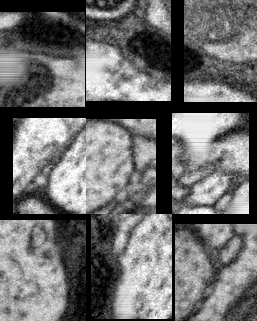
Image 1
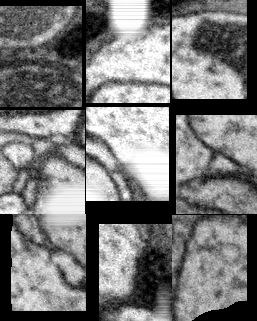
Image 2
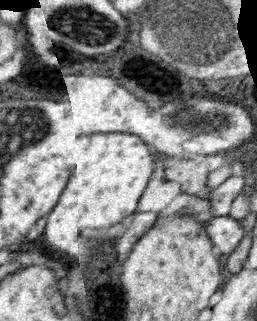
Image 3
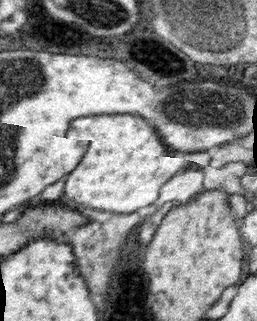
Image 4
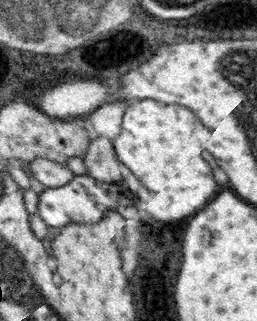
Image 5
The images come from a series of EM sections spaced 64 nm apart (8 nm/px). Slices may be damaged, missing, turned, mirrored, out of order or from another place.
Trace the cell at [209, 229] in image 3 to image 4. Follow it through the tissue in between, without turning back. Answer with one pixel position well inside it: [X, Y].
[255, 228]

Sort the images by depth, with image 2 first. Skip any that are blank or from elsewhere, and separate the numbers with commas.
2, 4, 3, 1, 5

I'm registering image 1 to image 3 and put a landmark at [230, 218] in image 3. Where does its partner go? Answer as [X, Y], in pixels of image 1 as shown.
[219, 209]

